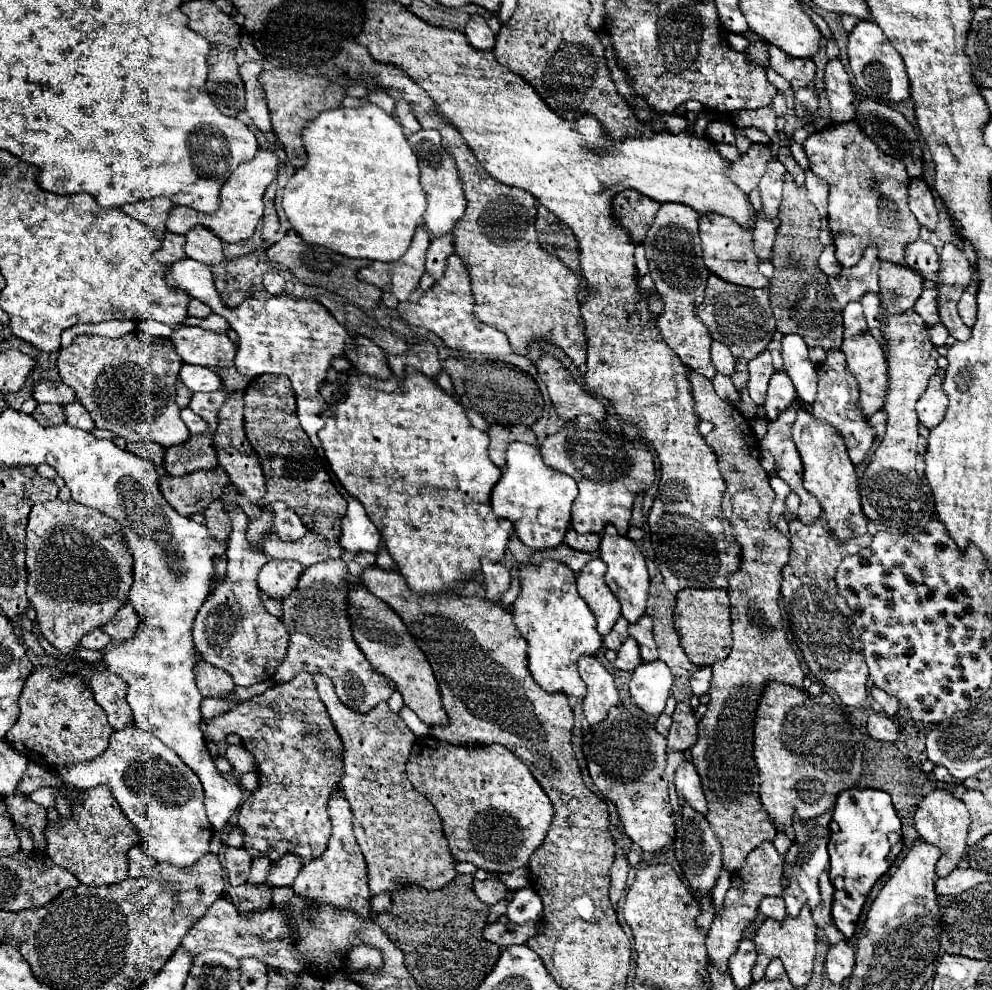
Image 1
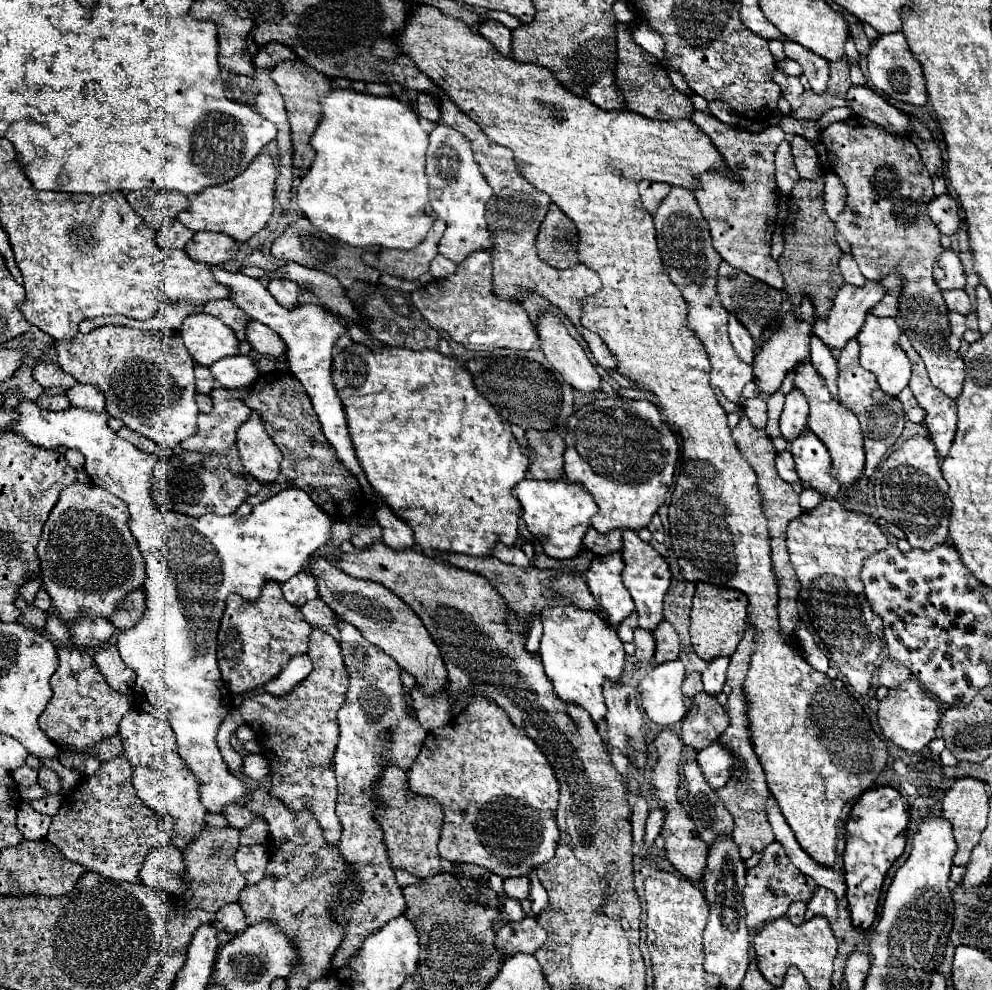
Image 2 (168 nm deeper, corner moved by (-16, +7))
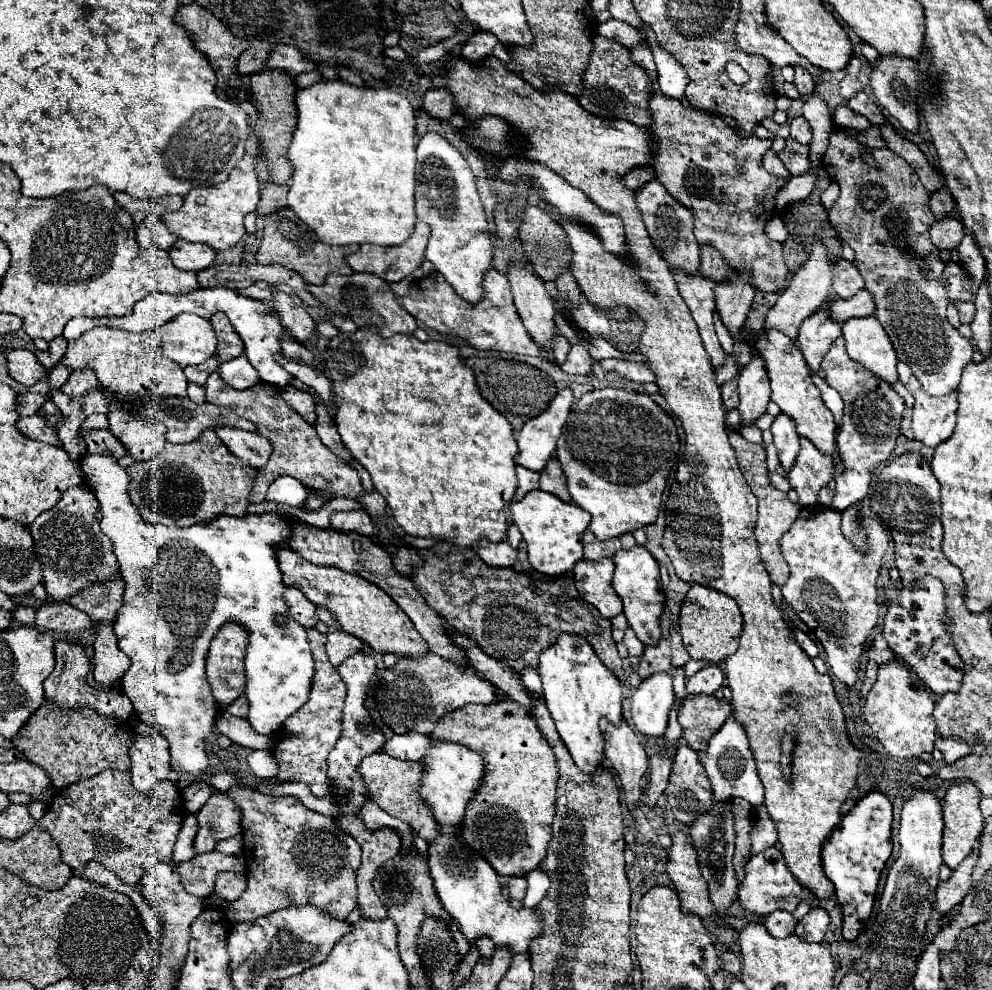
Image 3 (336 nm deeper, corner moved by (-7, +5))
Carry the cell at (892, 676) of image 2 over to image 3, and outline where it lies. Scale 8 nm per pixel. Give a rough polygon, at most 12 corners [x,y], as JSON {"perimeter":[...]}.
{"perimeter":[[877,635],[869,649],[869,659],[879,667],[895,661],[883,635]]}

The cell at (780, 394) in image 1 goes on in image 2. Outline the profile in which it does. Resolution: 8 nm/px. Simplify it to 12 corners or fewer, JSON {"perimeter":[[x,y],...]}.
{"perimeter":[[796,389],[786,395],[780,433],[786,441],[808,429],[808,401]]}

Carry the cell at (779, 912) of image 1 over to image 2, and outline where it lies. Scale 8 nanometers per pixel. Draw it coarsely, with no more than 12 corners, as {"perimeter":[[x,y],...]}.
{"perimeter":[[796,901],[788,907],[786,917],[794,925],[804,923],[806,903]]}

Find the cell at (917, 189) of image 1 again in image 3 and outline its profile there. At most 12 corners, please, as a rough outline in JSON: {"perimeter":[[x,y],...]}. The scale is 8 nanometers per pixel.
{"perimeter":[[953,215],[929,227],[937,249],[955,249],[965,227]]}

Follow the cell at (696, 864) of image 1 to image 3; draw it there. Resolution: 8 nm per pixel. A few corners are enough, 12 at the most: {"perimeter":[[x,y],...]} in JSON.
{"perimeter":[[677,747],[665,795],[691,825],[715,803],[699,755]]}

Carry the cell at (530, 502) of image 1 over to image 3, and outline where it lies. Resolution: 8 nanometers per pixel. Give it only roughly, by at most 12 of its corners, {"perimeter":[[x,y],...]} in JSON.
{"perimeter":[[535,489],[511,503],[529,563],[563,575],[583,559],[591,515]]}

